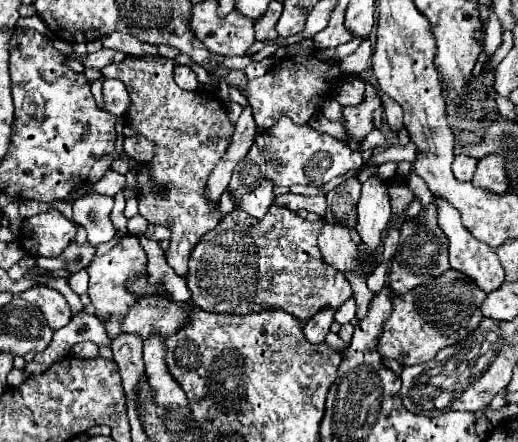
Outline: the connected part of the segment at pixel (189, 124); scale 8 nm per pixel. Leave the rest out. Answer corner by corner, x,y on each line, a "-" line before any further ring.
131,55
121,63
103,67
101,71
105,79
121,79
131,95
131,107
125,115
127,125
133,127
139,135
157,143
155,159
151,163
153,179
145,187
171,187
167,191
159,191
159,195
153,197
147,197
147,193
139,191
139,213
145,215
151,225
163,225
173,231
169,239
171,247
167,251
167,263
185,277
187,259
195,243
221,219
219,209
211,207
203,199
203,191
207,187
211,169
219,163
231,143
233,123
227,119
225,105
215,99
215,95
181,89
173,79
173,61
167,57

